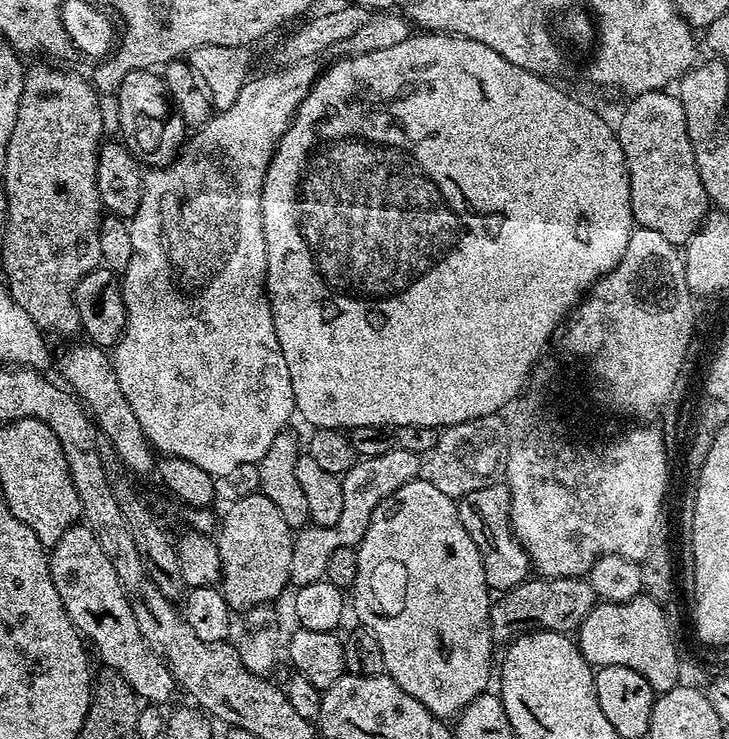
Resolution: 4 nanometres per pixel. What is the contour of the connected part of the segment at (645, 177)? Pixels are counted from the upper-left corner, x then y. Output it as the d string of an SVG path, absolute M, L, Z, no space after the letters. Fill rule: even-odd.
M661 90L631 97L615 129L630 178L633 221L639 227L658 230L662 238L683 246L707 217L710 201L694 162L694 146L690 146L682 102L679 95L670 93Z

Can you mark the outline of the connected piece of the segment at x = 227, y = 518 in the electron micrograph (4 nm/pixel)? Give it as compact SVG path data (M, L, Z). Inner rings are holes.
M253 490L249 496L234 501L228 513L219 517L214 539L220 555L222 591L233 613L245 614L254 607L272 604L275 596L282 595L284 587L289 587L294 529L263 492Z

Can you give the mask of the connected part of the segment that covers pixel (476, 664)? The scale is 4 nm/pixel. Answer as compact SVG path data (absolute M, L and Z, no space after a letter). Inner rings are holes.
M427 478L398 486L374 510L370 526L356 548L358 578L350 589L351 611L353 608L360 619L357 621L378 638L386 675L398 682L410 698L418 698L430 714L445 722L459 716L463 708L478 699L489 687L488 679L494 676L494 641L488 617L490 589L482 554L474 546L474 538L466 534L456 505L453 497L442 494Z

